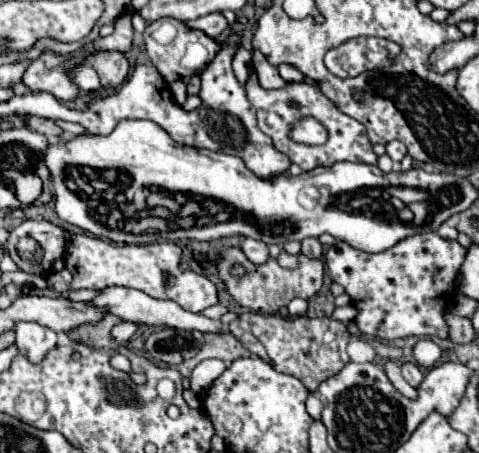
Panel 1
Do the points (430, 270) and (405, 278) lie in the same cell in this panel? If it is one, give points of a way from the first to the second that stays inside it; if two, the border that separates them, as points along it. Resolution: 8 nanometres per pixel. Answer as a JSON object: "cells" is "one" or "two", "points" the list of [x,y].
{"cells":"one","points":[[415,293]]}

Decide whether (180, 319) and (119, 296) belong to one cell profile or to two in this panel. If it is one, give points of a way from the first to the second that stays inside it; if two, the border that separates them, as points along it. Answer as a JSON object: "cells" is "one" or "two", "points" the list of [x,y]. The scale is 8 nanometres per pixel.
{"cells":"one","points":[[150,303]]}

